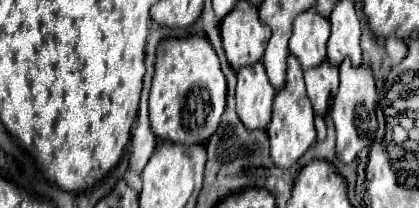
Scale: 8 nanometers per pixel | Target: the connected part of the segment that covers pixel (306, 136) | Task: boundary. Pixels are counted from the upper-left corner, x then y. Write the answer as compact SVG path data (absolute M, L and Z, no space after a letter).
M288 55L286 85L274 97L272 119L270 119L270 125L266 127L266 131L270 137L270 157L272 157L274 165L282 167L282 169L288 169L316 141L314 109L306 95L306 87L304 87L304 79L302 79L302 65L294 55Z

